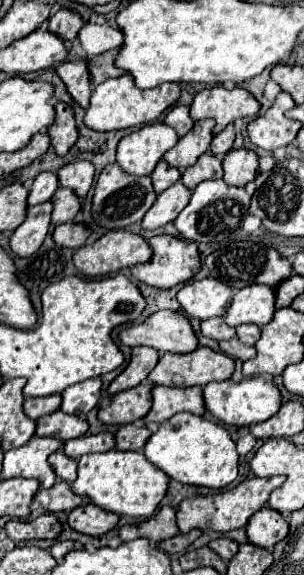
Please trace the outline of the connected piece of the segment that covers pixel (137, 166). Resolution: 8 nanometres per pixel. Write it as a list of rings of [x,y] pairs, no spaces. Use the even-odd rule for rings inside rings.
[[[150,123],[122,137],[116,149],[116,163],[124,173],[150,175],[162,155],[174,147],[178,135],[166,123]]]

